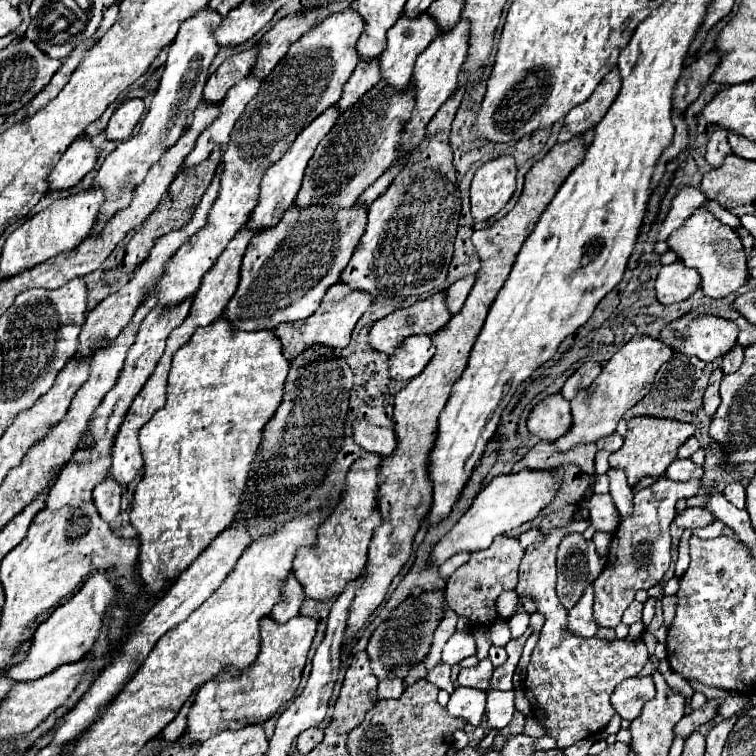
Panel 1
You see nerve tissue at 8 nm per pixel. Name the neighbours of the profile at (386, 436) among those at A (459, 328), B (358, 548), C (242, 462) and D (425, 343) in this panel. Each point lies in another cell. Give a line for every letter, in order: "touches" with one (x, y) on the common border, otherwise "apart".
A: touches (395, 442)
B: touches (374, 453)
C: apart
D: apart

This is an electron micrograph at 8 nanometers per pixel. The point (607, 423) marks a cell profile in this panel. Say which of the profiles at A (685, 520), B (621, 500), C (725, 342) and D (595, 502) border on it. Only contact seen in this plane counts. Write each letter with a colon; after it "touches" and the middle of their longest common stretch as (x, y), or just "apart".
A: apart
B: apart
C: touches (666, 344)
D: apart

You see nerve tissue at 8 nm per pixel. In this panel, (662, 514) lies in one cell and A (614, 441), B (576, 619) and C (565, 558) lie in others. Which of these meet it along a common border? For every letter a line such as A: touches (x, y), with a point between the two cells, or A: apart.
A: apart
B: touches (593, 605)
C: touches (600, 574)

